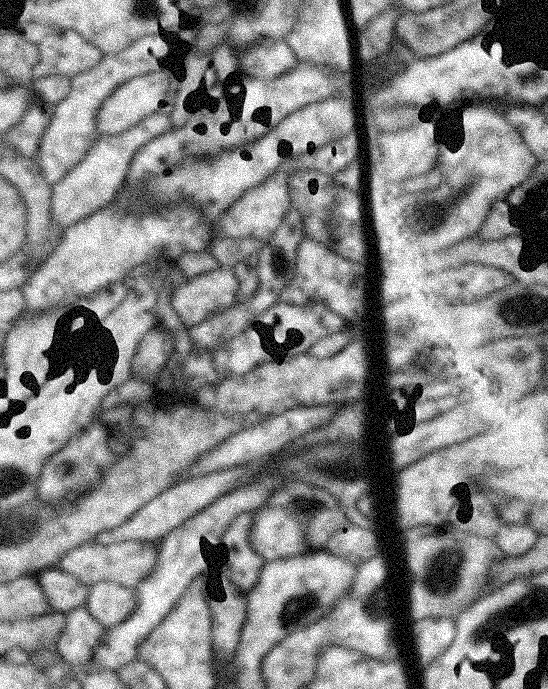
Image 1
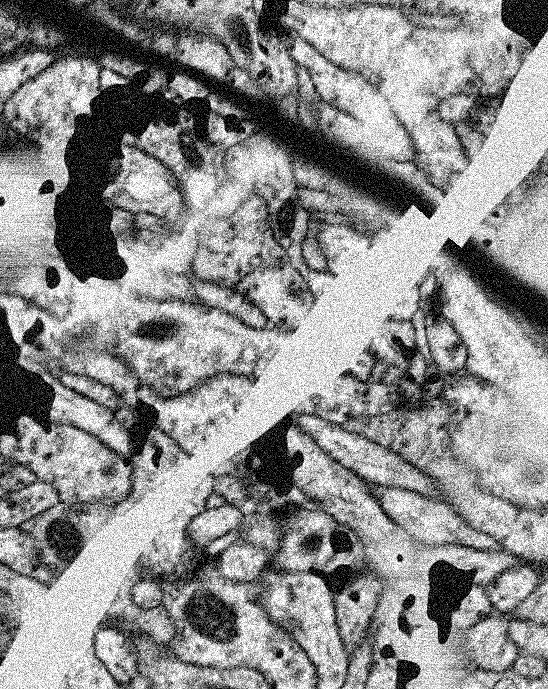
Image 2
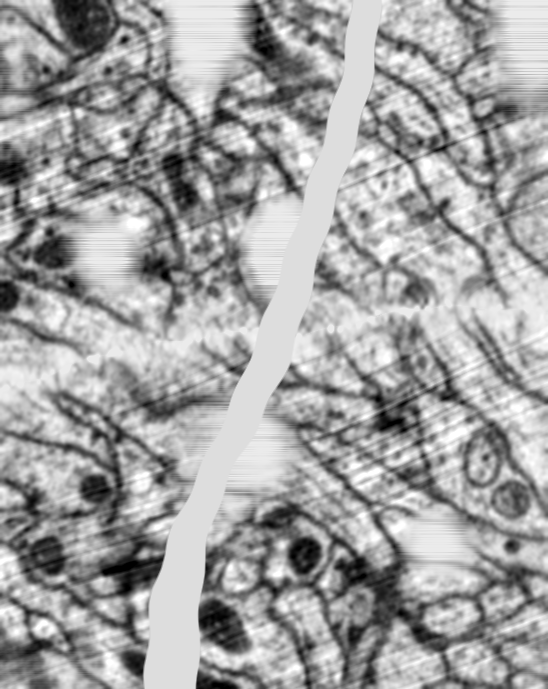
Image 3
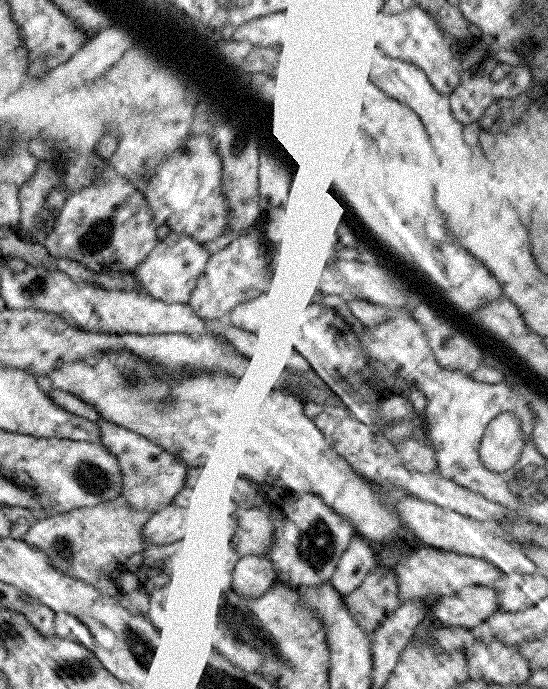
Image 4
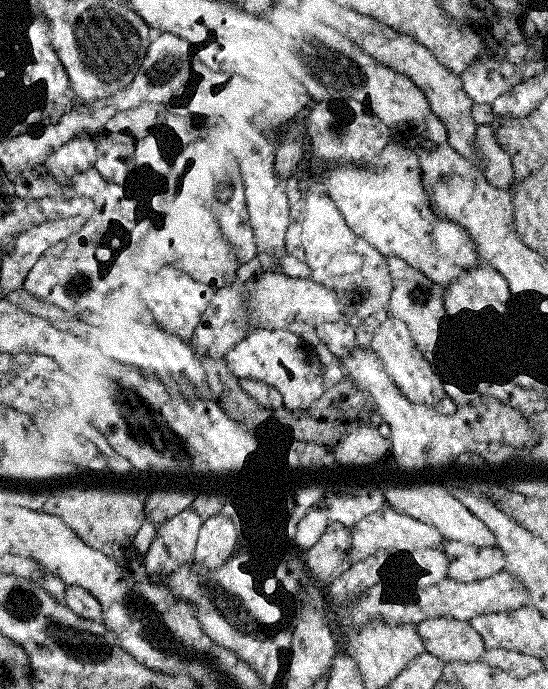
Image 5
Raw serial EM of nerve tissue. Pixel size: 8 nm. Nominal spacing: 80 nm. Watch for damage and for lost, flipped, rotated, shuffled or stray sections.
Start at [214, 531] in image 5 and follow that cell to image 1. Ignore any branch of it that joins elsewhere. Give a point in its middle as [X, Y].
[355, 543]

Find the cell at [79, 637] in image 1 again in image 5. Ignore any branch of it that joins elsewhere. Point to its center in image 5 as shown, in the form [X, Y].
[449, 641]

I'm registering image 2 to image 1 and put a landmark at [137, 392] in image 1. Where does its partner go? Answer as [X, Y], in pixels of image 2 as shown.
[457, 382]

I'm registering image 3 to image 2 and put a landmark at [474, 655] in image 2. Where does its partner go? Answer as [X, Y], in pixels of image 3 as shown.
[473, 666]

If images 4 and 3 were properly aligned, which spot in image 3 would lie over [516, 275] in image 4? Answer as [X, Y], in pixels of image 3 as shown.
[491, 245]

